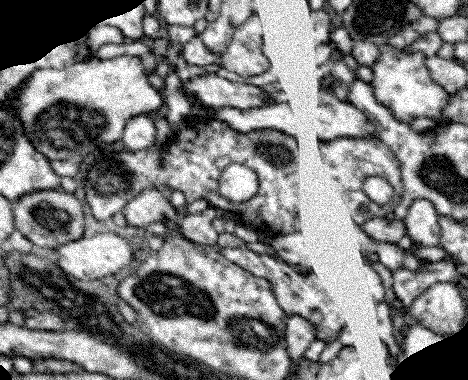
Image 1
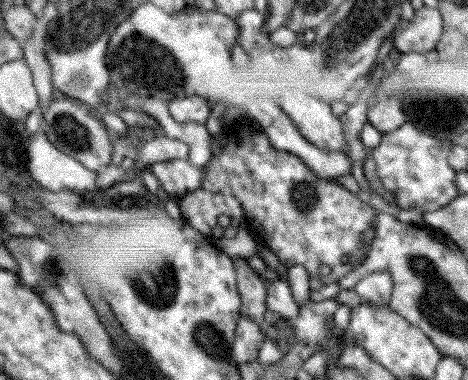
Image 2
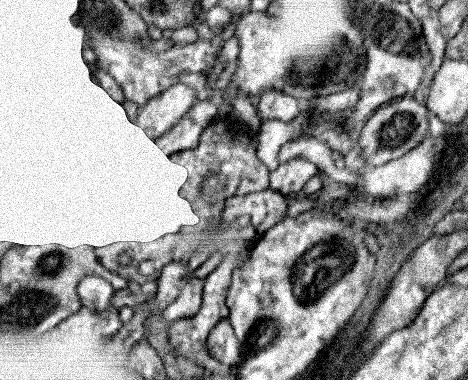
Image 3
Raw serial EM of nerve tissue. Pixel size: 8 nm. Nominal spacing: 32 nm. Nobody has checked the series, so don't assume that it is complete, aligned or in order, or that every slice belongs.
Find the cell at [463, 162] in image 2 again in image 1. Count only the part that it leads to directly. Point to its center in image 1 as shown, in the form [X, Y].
[429, 45]

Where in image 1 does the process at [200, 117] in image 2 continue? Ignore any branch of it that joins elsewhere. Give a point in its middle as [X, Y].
[139, 134]

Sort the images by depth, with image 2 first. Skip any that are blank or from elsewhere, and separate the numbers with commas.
2, 3, 1

